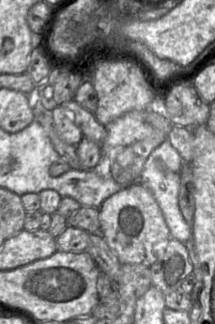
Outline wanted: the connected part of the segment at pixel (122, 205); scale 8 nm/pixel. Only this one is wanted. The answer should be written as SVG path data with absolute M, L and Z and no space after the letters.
M135 182L107 198L99 208L100 231L119 263L150 267L171 239L164 215L152 193Z

